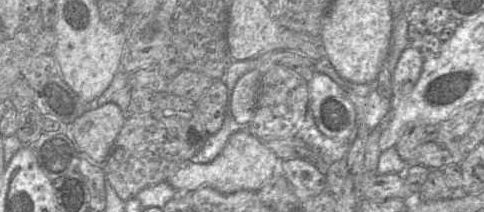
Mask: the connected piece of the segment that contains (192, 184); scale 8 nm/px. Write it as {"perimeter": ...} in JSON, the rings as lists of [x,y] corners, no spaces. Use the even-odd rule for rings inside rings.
{"perimeter":[[[239,129],[228,140],[220,155],[212,162],[202,164],[196,160],[196,155],[192,160],[180,167],[167,181],[174,189],[186,189],[194,192],[200,187],[210,186],[222,193],[234,193],[240,190],[258,191],[273,174],[283,174],[282,160],[270,150],[264,142],[246,129]]]}

